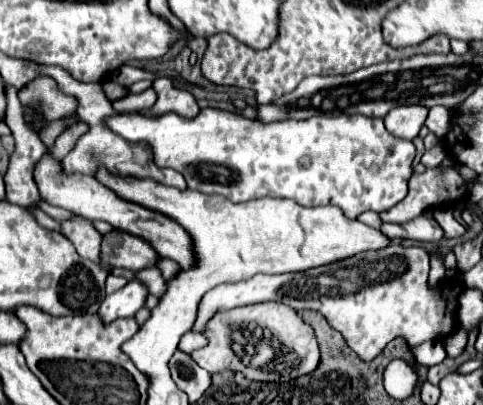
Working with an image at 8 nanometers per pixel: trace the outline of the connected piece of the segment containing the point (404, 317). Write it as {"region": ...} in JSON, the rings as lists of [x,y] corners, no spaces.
{"region":[[[392,244],[380,252],[362,252],[348,260],[296,274],[256,274],[254,278],[238,284],[222,284],[212,288],[200,302],[194,332],[202,332],[206,322],[218,310],[276,300],[294,310],[318,310],[362,360],[372,360],[384,350],[388,340],[394,340],[396,336],[402,336],[410,346],[416,346],[426,340],[446,338],[454,332],[458,296],[462,294],[464,286],[456,288],[456,298],[454,286],[450,284],[442,286],[440,290],[432,290],[428,286],[428,270],[430,256],[426,250]]]}

